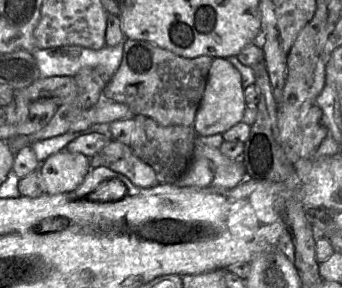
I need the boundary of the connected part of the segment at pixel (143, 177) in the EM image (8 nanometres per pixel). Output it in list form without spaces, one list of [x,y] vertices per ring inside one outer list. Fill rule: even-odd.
[[[109,141],[90,158],[90,164],[92,168],[107,167],[120,173],[141,188],[150,188],[159,184],[153,168],[138,158],[123,142]]]

